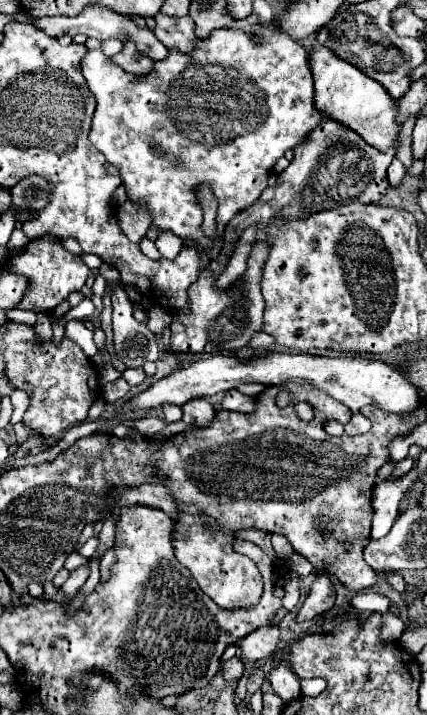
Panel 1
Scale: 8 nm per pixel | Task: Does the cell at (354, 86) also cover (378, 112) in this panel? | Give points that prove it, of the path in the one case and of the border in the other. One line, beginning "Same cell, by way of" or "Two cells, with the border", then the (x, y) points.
Same cell, by way of (367, 99)

